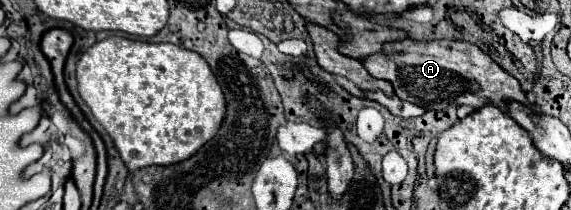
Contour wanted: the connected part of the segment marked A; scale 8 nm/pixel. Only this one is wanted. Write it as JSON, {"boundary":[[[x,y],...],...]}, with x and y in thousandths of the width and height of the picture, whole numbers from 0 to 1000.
{"boundary":[[[720,181],[695,190],[671,219],[671,248],[650,257],[632,286],[653,371],[667,371],[688,400],[692,448],[702,476],[734,495],[748,524],[779,524],[786,505],[821,495],[832,524],[863,495],[888,533],[884,476],[909,476],[930,505],[909,410],[909,390],[870,314],[849,248],[814,190],[765,190],[730,200]]]}

